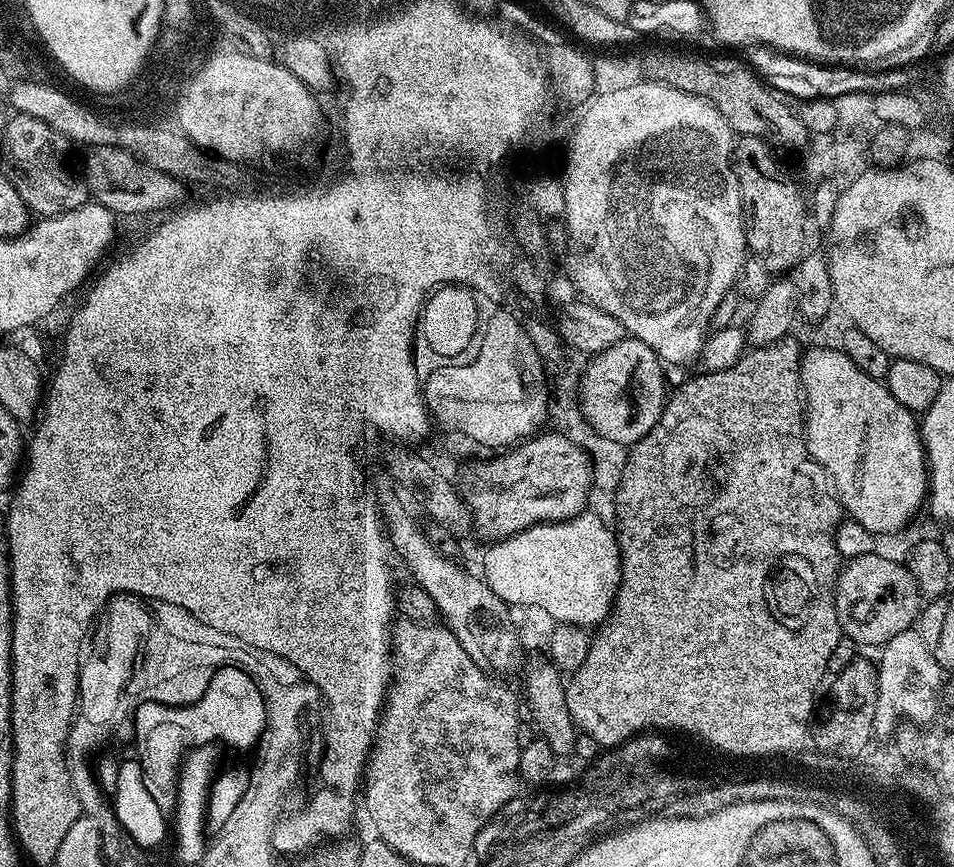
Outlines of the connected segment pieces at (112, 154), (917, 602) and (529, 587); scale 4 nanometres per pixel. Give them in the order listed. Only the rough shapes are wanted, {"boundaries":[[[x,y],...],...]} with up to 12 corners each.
{"boundaries":[[[90,146],[82,175],[113,215],[171,209],[183,183],[128,151]],[[879,551],[836,580],[840,631],[883,646],[917,623],[910,570]],[[592,510],[488,547],[488,582],[565,624],[602,624],[621,582]]]}

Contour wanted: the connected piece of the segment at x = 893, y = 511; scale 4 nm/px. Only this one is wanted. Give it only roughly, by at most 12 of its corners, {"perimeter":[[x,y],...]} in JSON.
{"perimeter":[[838,349],[800,357],[808,453],[877,534],[925,507],[917,417]]}

